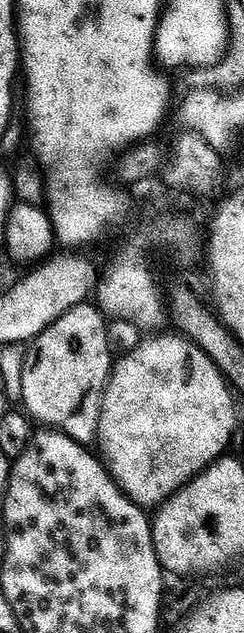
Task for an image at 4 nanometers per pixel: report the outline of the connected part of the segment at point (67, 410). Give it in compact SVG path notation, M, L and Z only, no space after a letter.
M85 301L65 315L58 316L44 332L31 341L28 356L24 359L24 372L20 375L20 391L24 394L23 410L45 428L63 431L71 439L77 439L85 445L93 442L97 416L84 410L87 409L92 394L95 391L97 394L107 383L114 366L114 354L112 355L112 347L108 344L108 323L99 306L92 304L91 307L90 304L91 302Z

